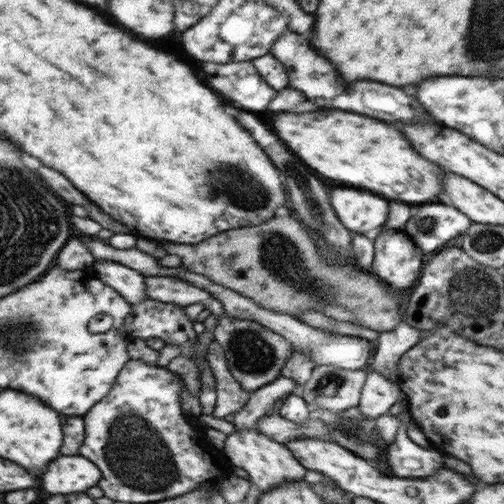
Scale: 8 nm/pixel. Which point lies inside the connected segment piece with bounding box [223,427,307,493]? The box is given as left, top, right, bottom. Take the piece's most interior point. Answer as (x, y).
(269, 463)

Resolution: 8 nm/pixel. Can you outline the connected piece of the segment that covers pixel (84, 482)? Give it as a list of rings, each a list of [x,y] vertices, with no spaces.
[[[61,456],[45,474],[45,488],[51,494],[87,492],[101,480],[101,470],[85,456]]]

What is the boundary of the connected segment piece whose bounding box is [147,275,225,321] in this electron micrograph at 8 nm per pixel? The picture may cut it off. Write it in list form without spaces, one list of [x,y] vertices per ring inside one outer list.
[[[147,276],[147,295],[153,300],[178,304],[186,307],[190,304],[203,304],[216,321],[225,314],[224,304],[207,289],[177,277]]]

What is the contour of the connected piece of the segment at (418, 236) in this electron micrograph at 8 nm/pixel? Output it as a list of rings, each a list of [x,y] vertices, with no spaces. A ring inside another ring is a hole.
[[[425,204],[413,208],[409,220],[401,228],[410,240],[423,252],[443,248],[445,242],[464,234],[471,226],[471,219],[452,206]]]

